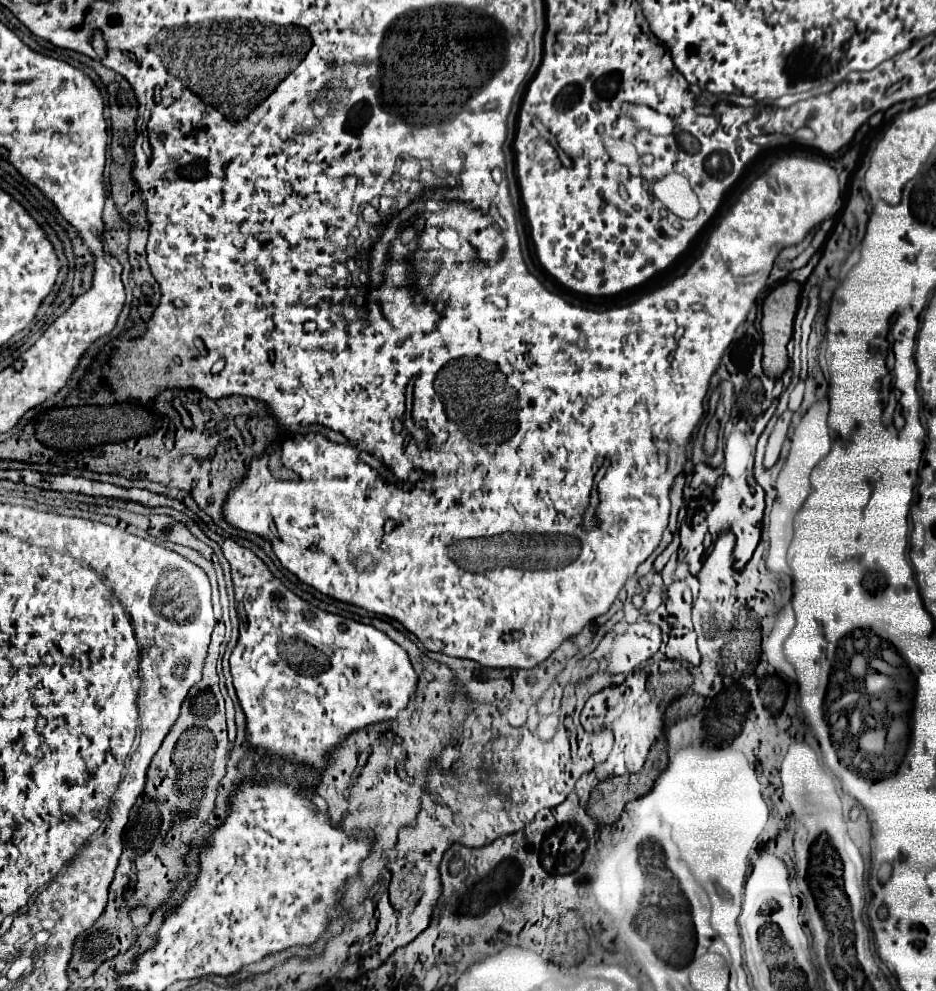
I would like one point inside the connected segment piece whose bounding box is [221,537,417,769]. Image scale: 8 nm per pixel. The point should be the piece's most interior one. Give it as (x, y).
(305, 678)

